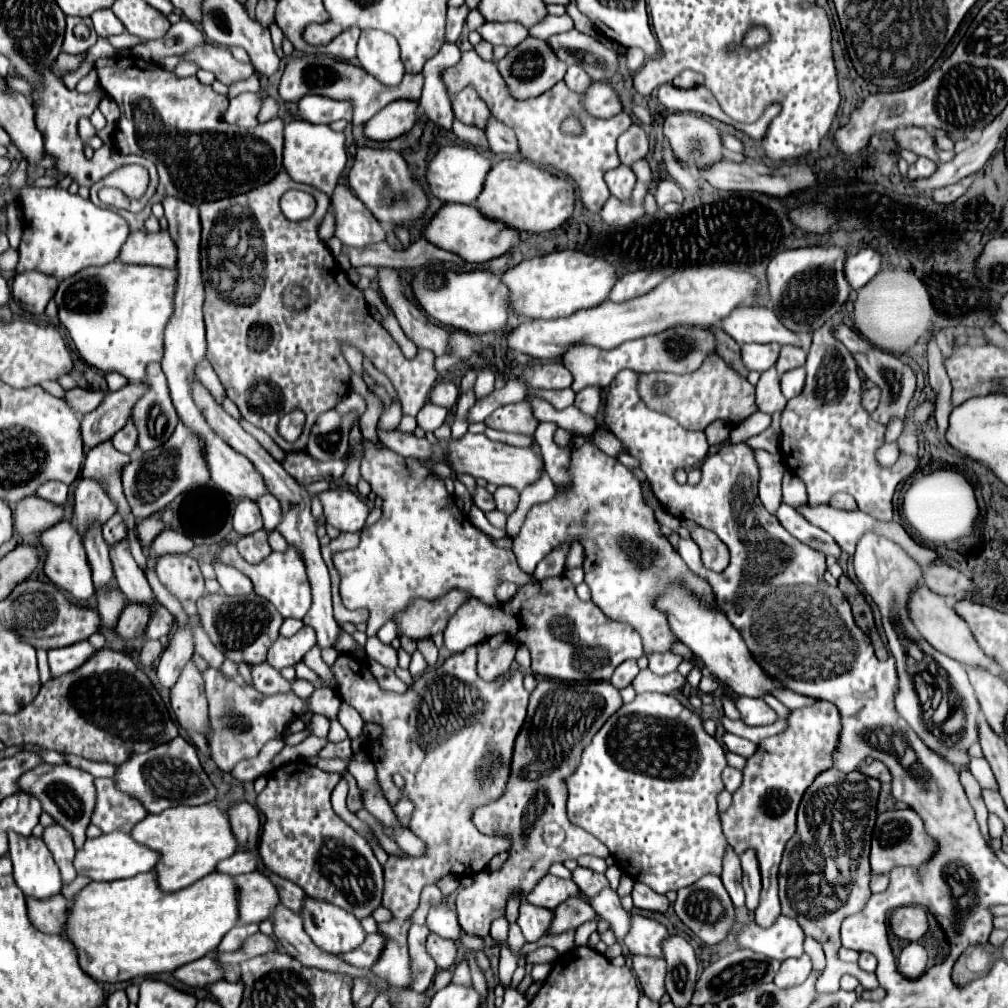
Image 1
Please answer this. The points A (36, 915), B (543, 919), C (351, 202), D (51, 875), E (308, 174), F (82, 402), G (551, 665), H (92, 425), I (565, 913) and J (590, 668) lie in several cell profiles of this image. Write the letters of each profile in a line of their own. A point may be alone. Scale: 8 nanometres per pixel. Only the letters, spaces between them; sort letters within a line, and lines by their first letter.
A
B
C
D
E
F
G J
H
I

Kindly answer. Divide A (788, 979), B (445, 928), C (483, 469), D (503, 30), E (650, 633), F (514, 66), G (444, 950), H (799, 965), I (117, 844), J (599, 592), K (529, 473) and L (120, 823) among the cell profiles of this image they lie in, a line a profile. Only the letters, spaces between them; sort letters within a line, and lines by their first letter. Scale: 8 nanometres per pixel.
A H
B
C K
D
E J
F
G
I
L

